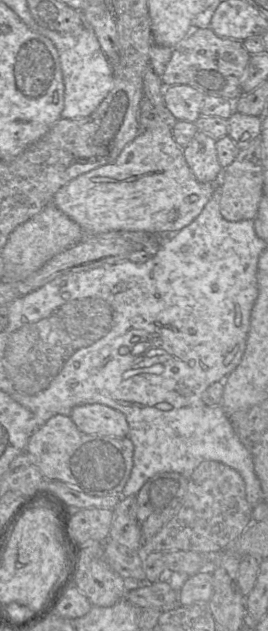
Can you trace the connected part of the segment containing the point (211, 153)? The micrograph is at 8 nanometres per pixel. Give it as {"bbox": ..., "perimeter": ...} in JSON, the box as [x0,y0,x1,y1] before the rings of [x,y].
{"bbox":[183,131,224,183],"perimeter":[[[198,131],[188,146],[183,148],[189,168],[201,183],[217,183],[222,176],[224,169],[218,162],[216,141]]]}

